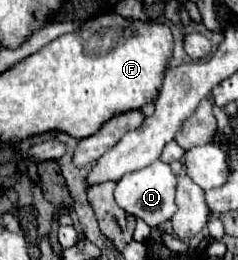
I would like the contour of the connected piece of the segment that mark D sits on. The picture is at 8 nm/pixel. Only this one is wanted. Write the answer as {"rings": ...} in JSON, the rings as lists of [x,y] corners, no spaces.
{"rings":[[[155,161],[149,167],[143,167],[139,171],[127,173],[117,181],[115,189],[115,201],[121,205],[127,213],[133,213],[135,217],[143,219],[149,227],[159,227],[175,213],[175,175],[171,167],[163,161]]]}

